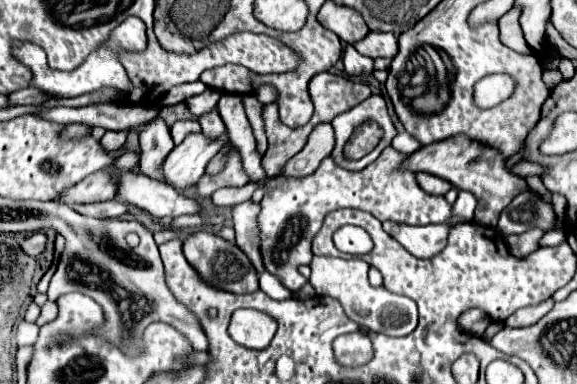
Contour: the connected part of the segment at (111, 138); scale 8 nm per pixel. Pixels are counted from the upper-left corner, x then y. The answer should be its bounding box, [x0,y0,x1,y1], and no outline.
[100,130,130,152]

